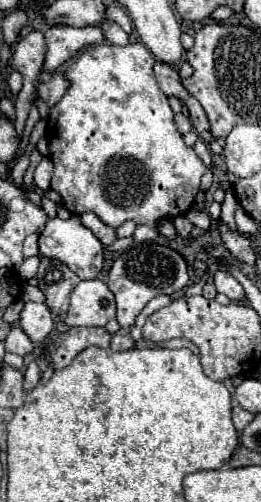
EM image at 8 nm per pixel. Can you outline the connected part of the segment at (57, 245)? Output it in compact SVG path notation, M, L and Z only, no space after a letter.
M70 216L68 220L50 218L46 226L40 230L40 254L48 258L58 258L64 262L70 270L74 270L82 280L92 280L100 274L104 264L104 250L100 240L80 224L78 216Z

